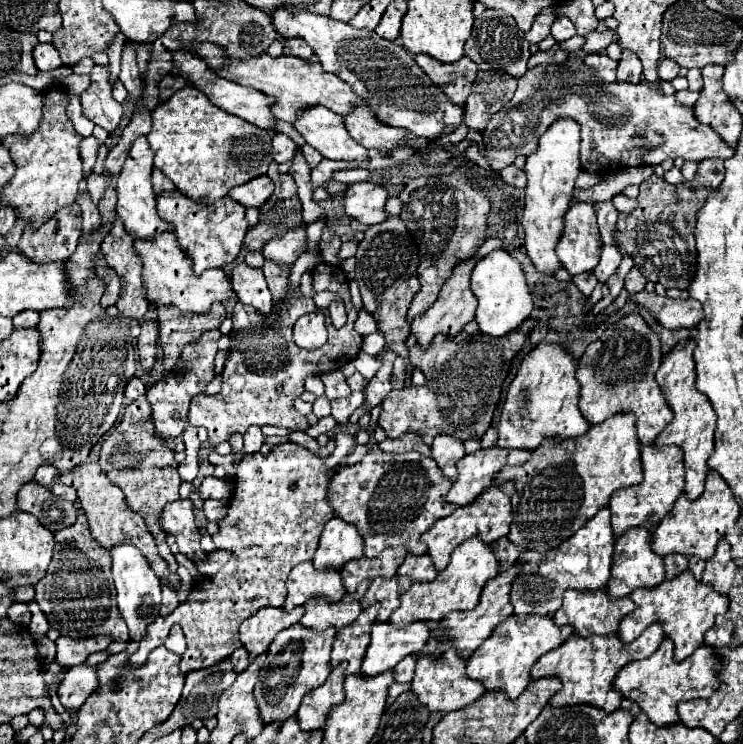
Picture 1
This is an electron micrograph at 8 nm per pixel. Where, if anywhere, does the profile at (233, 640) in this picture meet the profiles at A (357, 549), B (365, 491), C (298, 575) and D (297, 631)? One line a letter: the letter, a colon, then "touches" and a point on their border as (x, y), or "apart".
A: touches (320, 535)
B: touches (329, 498)
C: touches (287, 579)
D: apart

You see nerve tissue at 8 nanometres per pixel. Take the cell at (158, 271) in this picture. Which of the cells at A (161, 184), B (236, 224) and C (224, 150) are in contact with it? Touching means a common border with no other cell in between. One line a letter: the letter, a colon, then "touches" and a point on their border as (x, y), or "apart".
A: apart
B: touches (190, 259)
C: apart

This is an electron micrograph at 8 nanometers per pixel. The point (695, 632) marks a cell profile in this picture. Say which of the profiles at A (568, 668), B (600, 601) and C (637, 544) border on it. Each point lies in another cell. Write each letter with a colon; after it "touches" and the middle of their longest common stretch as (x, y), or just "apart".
A: touches (642, 631)
B: touches (628, 613)
C: touches (646, 587)

